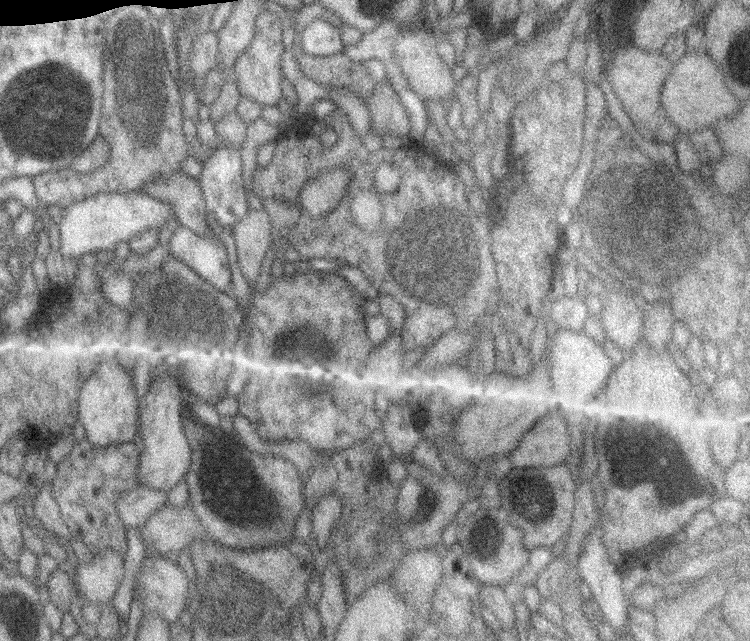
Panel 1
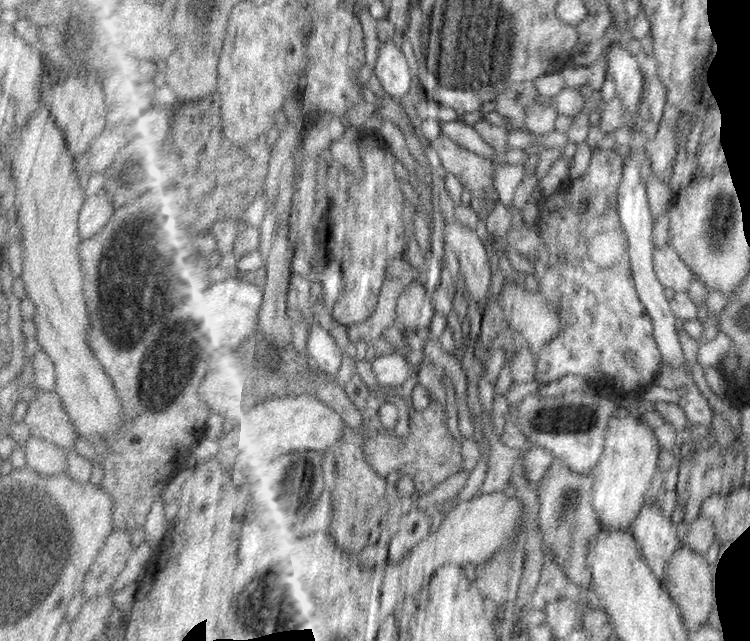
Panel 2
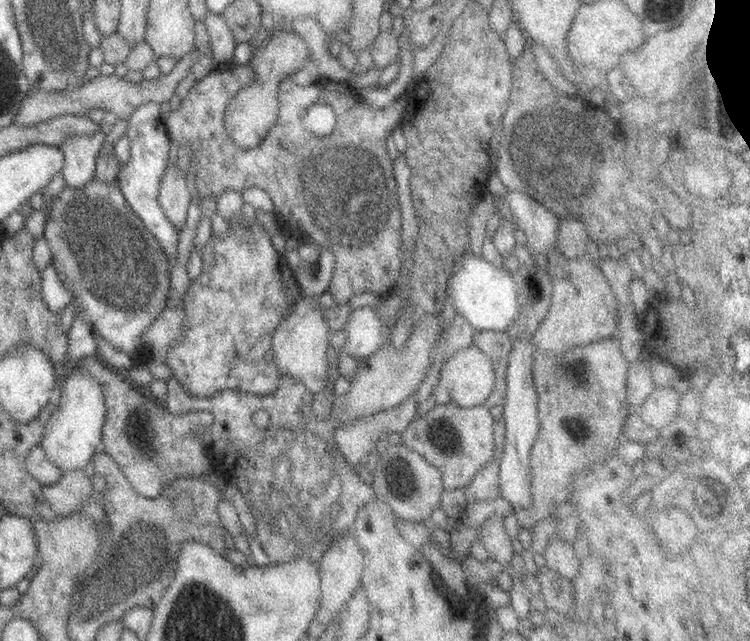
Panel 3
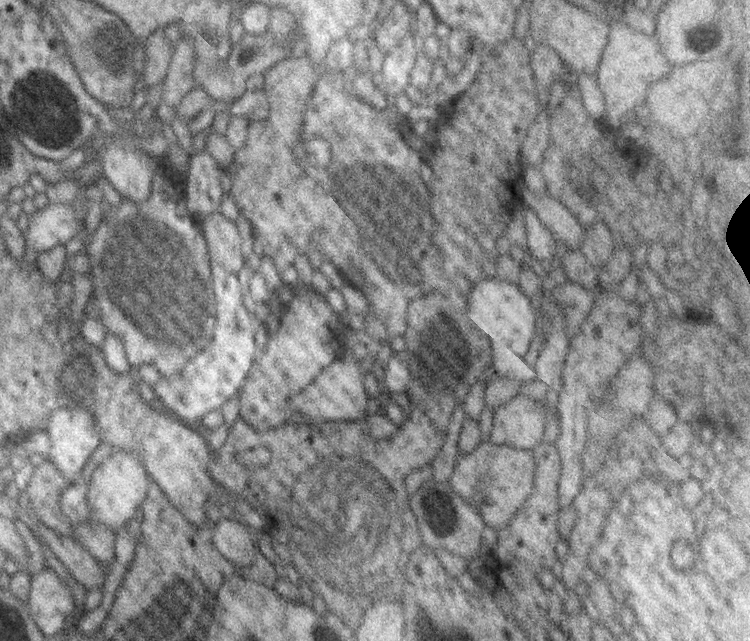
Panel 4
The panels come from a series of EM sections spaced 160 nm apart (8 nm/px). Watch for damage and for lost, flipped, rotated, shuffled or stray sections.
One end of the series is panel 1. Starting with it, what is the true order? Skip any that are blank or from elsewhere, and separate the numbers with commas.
1, 3, 4, 2

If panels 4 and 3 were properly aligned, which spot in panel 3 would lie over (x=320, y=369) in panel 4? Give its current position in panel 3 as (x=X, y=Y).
(x=265, y=333)

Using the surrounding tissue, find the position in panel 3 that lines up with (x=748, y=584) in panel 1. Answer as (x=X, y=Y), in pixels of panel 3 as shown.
(x=675, y=514)

